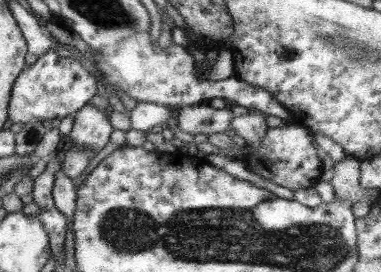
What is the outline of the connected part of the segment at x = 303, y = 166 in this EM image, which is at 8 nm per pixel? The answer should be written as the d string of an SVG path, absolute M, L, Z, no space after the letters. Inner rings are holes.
M292 126L269 128L261 139L261 147L256 151L251 146L244 147L246 158L243 162L250 168L250 171L290 191L312 188L321 181L320 178L324 172L323 164L315 140L307 129Z

